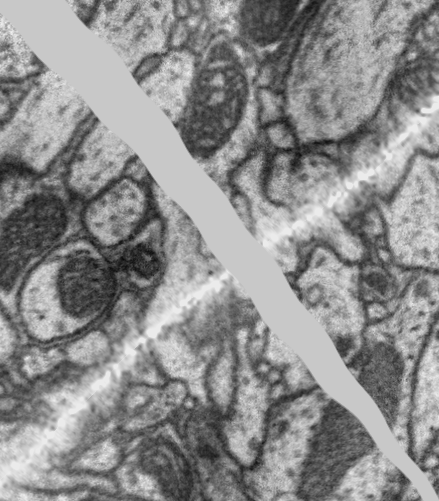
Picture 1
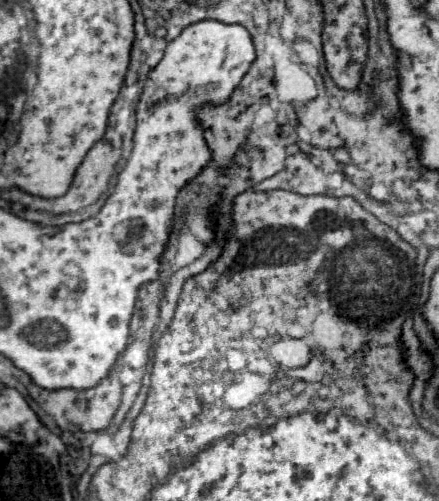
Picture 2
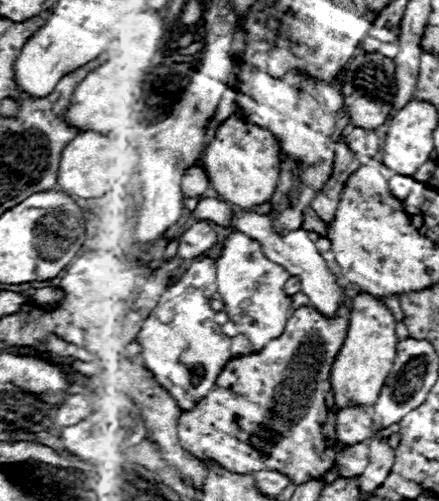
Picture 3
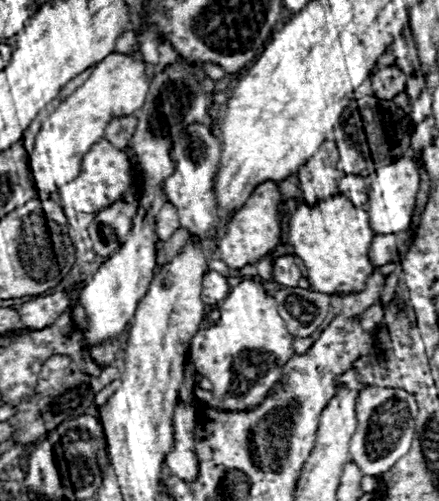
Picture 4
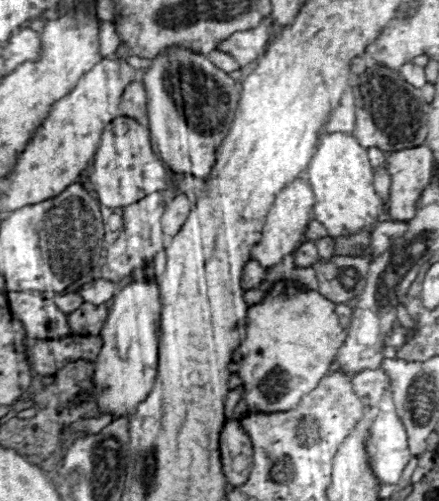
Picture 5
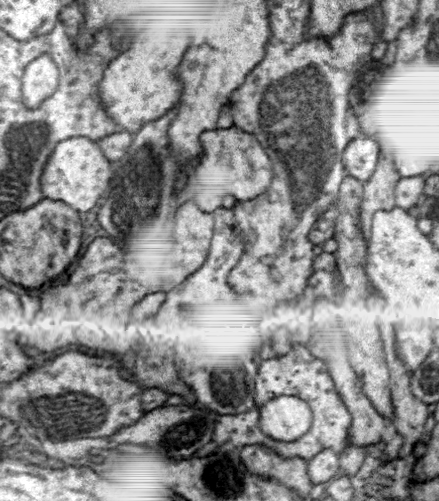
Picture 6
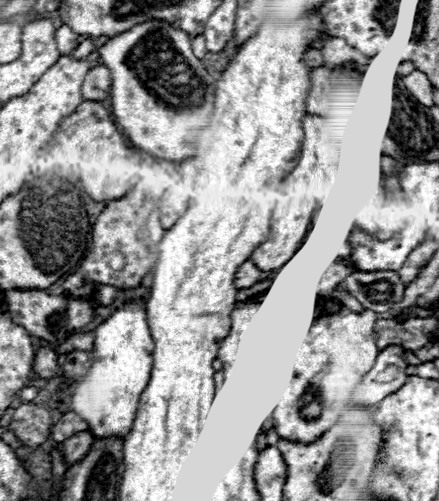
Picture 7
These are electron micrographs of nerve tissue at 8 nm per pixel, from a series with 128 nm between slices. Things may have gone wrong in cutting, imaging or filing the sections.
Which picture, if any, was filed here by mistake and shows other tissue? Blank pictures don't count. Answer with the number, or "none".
2

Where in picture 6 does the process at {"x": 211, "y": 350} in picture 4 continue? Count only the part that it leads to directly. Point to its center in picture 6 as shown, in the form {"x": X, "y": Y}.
{"x": 297, "y": 102}

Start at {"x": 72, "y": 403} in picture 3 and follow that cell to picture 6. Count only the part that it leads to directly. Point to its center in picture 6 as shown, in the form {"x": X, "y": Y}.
{"x": 151, "y": 399}

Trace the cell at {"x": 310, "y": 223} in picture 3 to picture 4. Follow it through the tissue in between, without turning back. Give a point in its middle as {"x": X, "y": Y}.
{"x": 285, "y": 272}

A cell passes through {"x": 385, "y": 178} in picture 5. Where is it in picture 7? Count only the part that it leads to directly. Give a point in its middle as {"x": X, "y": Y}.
{"x": 372, "y": 255}

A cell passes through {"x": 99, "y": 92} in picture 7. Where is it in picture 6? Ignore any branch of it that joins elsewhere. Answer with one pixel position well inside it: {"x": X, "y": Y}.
{"x": 115, "y": 146}

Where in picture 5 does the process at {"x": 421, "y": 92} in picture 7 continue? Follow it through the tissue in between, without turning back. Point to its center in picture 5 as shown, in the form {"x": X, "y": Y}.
{"x": 415, "y": 75}

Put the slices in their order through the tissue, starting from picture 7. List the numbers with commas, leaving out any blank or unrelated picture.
7, 5, 4, 1, 3, 6

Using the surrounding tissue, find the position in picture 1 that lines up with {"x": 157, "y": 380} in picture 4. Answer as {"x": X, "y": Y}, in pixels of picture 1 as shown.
{"x": 225, "y": 387}

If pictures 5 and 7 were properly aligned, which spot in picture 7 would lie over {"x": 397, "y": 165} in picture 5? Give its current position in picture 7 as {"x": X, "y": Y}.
{"x": 417, "y": 176}

